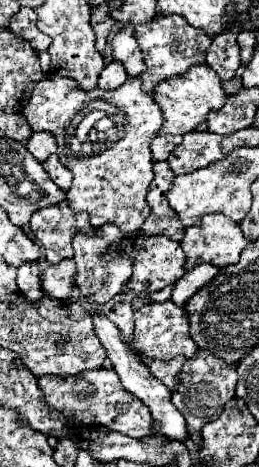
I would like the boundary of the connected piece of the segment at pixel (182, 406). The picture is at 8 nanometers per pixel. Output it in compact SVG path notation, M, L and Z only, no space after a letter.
M201 351L195 357L191 357L189 361L185 361L185 365L179 371L179 379L181 379L179 389L171 391L171 403L183 413L183 417L187 421L189 439L197 447L201 447L203 445L203 437L201 437L203 425L207 425L209 421L219 417L225 403L235 397L237 371L235 371L235 365L225 365L223 361L217 361L215 357L209 357L209 353Z

